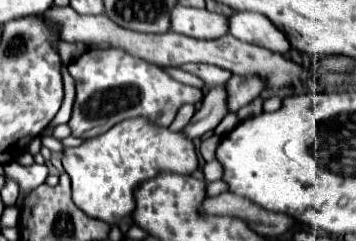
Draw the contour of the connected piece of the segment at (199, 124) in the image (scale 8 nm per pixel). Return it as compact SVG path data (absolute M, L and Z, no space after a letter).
M217 86L217 88L211 88L207 92L207 96L203 98L203 106L195 112L195 116L191 118L191 122L181 130L191 142L199 140L205 132L211 132L217 128L217 124L223 120L223 116L227 114L223 110L225 106L225 94L223 94L225 88Z

